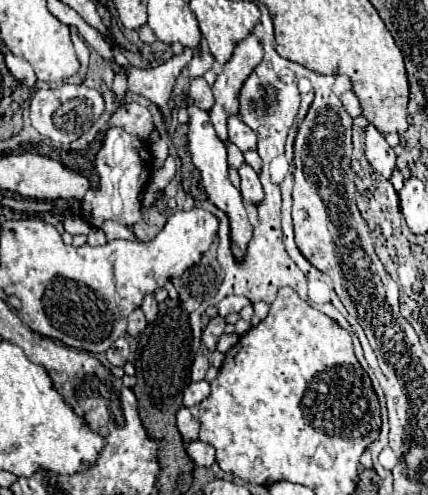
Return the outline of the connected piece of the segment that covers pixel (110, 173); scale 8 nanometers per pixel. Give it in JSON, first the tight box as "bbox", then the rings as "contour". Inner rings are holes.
{"bbox":[83,128,151,228],"contour":[[[109,128],[103,140],[101,150],[97,152],[97,174],[99,174],[99,188],[89,192],[83,198],[83,212],[85,212],[85,220],[95,226],[101,228],[105,220],[117,220],[125,226],[133,226],[135,222],[141,220],[141,208],[139,208],[139,200],[137,194],[139,190],[145,186],[145,182],[149,180],[151,174],[151,156],[147,152],[147,146],[133,138],[131,134],[127,134],[123,128]]]}

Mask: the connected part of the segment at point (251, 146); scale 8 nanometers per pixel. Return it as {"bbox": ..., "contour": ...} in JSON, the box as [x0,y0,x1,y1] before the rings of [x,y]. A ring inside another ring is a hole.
{"bbox":[227,114,257,152],"contour":[[[237,114],[229,116],[229,120],[227,120],[227,130],[229,130],[229,142],[235,144],[241,152],[245,152],[245,150],[255,150],[255,146],[257,146],[257,136],[255,136],[255,132],[253,132],[249,126],[243,124],[243,120],[241,120]]]}

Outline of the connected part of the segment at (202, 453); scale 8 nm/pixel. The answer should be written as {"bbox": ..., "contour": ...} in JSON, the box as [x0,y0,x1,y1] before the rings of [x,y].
{"bbox":[185,440,215,466],"contour":[[[191,440],[185,446],[185,450],[191,456],[191,460],[199,466],[211,466],[215,462],[215,448],[211,444],[205,444],[201,440]]]}

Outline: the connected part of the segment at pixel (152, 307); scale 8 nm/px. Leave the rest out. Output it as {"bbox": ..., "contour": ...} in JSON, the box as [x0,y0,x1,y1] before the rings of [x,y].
{"bbox":[141,294,157,322],"contour":[[[147,294],[147,296],[143,298],[141,310],[145,312],[145,318],[147,318],[147,322],[155,320],[155,316],[157,316],[157,300],[155,300],[155,296],[153,296],[153,294]]]}

